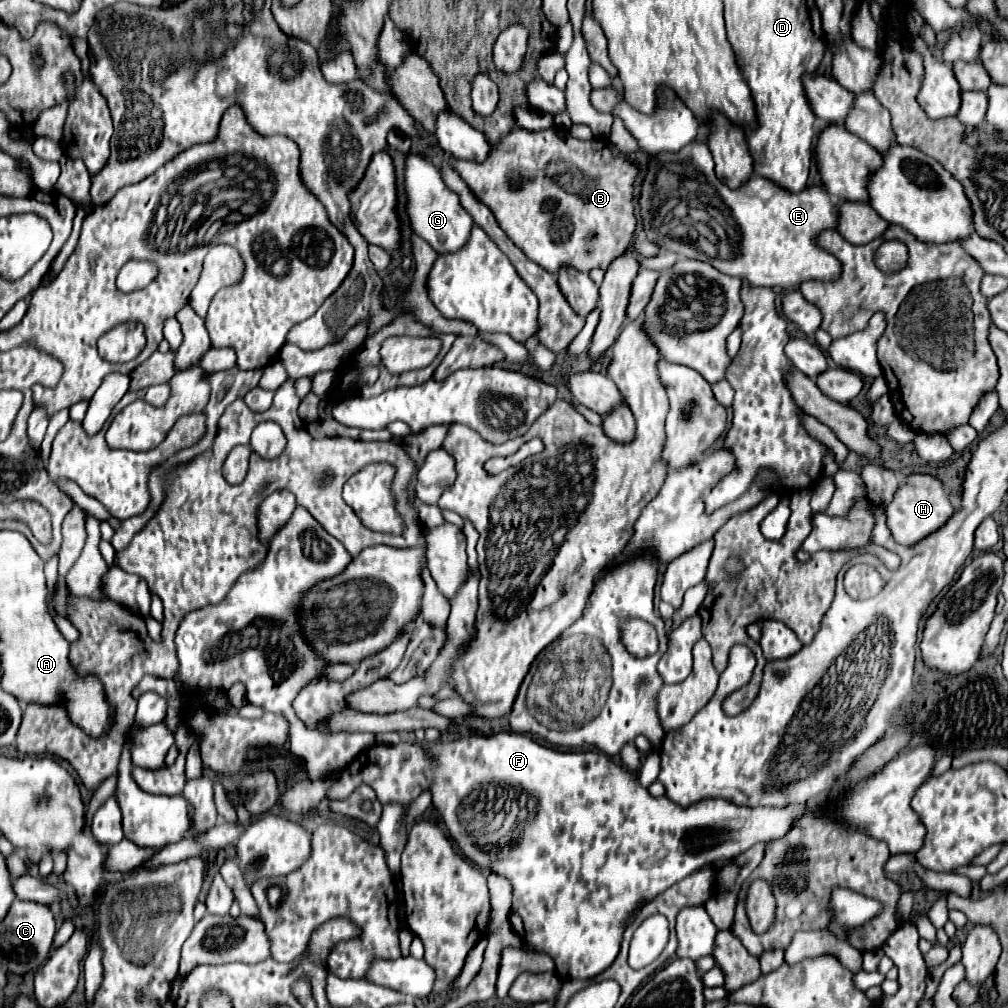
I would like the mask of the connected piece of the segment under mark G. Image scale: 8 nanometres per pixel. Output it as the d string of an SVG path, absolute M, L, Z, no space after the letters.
M408 153L404 161L404 189L406 189L406 215L410 227L416 235L426 239L436 253L452 253L458 251L472 229L472 217L462 209L458 195L450 191L440 175L440 171L426 161L422 155Z

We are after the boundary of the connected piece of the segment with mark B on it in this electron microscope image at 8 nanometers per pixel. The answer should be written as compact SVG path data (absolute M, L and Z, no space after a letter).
M546 129L540 133L514 131L490 147L492 149L484 163L450 157L448 167L458 171L470 191L490 207L498 225L526 253L526 257L550 273L558 273L562 263L588 273L594 267L606 271L614 257L626 251L636 227L632 189L638 177L638 169L626 157L616 155L602 141L578 141L562 129Z

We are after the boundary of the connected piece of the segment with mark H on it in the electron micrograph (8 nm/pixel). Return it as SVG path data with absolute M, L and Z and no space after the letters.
M916 473L916 475L908 475L904 483L900 483L900 487L894 493L894 499L884 507L884 513L892 537L902 545L912 545L918 539L942 527L948 521L948 517L954 513L954 509L950 505L950 495L944 489L942 481L938 481L932 475Z

